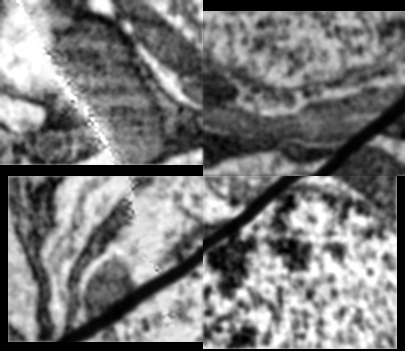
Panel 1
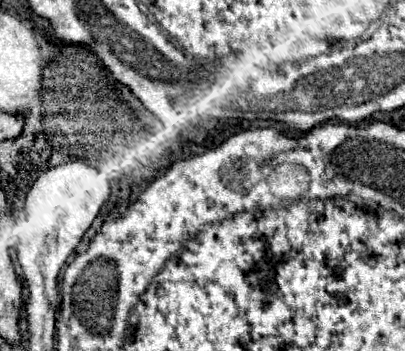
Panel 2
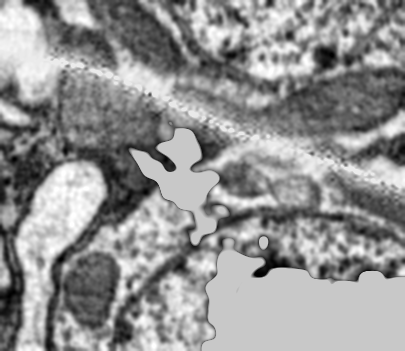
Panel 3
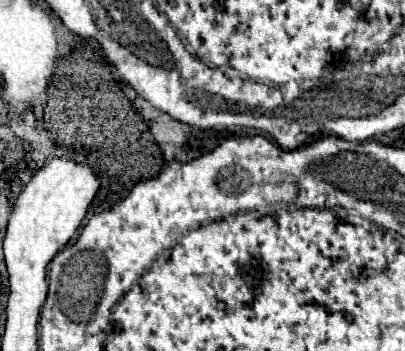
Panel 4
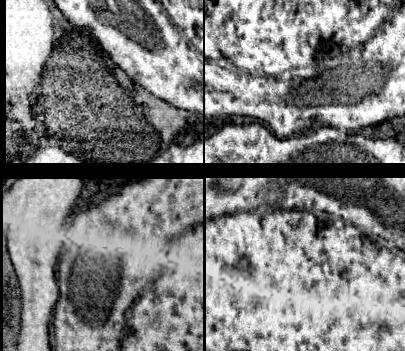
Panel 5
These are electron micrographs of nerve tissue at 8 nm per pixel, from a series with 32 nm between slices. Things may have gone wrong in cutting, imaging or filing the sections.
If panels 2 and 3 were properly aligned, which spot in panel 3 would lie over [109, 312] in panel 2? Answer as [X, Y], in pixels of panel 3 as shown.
[102, 309]

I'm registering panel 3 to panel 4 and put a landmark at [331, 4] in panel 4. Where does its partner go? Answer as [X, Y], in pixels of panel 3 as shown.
[319, 0]

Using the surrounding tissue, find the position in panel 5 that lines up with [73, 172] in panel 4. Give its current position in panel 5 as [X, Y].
[66, 156]

